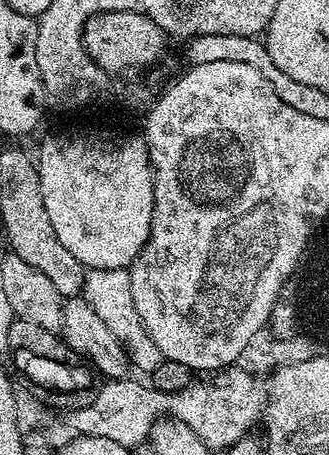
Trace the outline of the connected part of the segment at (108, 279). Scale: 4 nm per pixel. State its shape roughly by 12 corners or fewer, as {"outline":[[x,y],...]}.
{"outline":[[128,268],[90,269],[82,298],[149,373],[164,357],[133,305]]}

